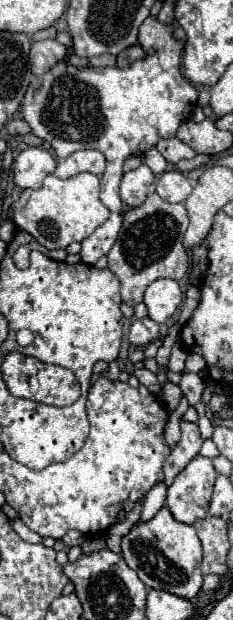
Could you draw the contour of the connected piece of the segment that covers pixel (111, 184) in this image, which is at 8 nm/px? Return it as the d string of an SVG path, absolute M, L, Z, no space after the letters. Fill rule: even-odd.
M147 17L141 27L139 27L139 45L143 47L143 51L147 53L147 49L155 49L153 55L145 55L145 59L137 59L133 61L129 67L121 69L117 65L113 67L73 67L71 63L57 63L57 67L53 67L53 71L47 71L45 75L37 77L37 83L33 83L27 89L27 95L23 99L21 111L23 111L23 119L31 125L33 133L37 137L41 137L43 141L47 141L55 155L59 159L69 157L73 151L79 149L97 149L105 155L107 159L107 169L101 177L101 203L111 211L109 219L97 227L81 245L81 259L87 265L95 265L95 261L101 255L107 255L109 249L113 247L117 233L121 229L121 221L123 221L123 211L125 205L119 197L119 183L123 177L123 163L127 157L131 155L143 155L145 151L149 151L151 147L157 145L159 139L171 139L175 137L181 121L185 121L195 103L197 103L197 89L195 85L183 75L183 67L181 67L181 55L183 55L183 47L185 41L179 41L173 37L173 23L161 23L157 17Z

